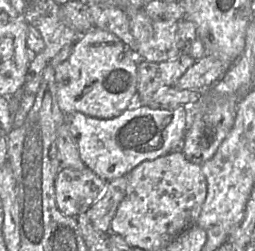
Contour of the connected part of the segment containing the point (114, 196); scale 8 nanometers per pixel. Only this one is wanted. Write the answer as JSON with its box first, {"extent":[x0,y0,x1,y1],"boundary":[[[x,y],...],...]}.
{"extent":[86,175,128,232],"boundary":[[[128,175],[108,182],[103,194],[86,211],[92,225],[99,232],[110,232],[111,220],[125,195],[127,182]]]}

